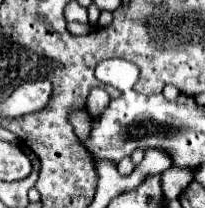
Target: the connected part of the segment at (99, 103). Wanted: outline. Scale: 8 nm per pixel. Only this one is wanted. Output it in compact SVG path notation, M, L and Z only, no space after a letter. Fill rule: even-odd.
M93 88L87 98L87 110L92 118L100 115L110 103L109 94L102 88Z

